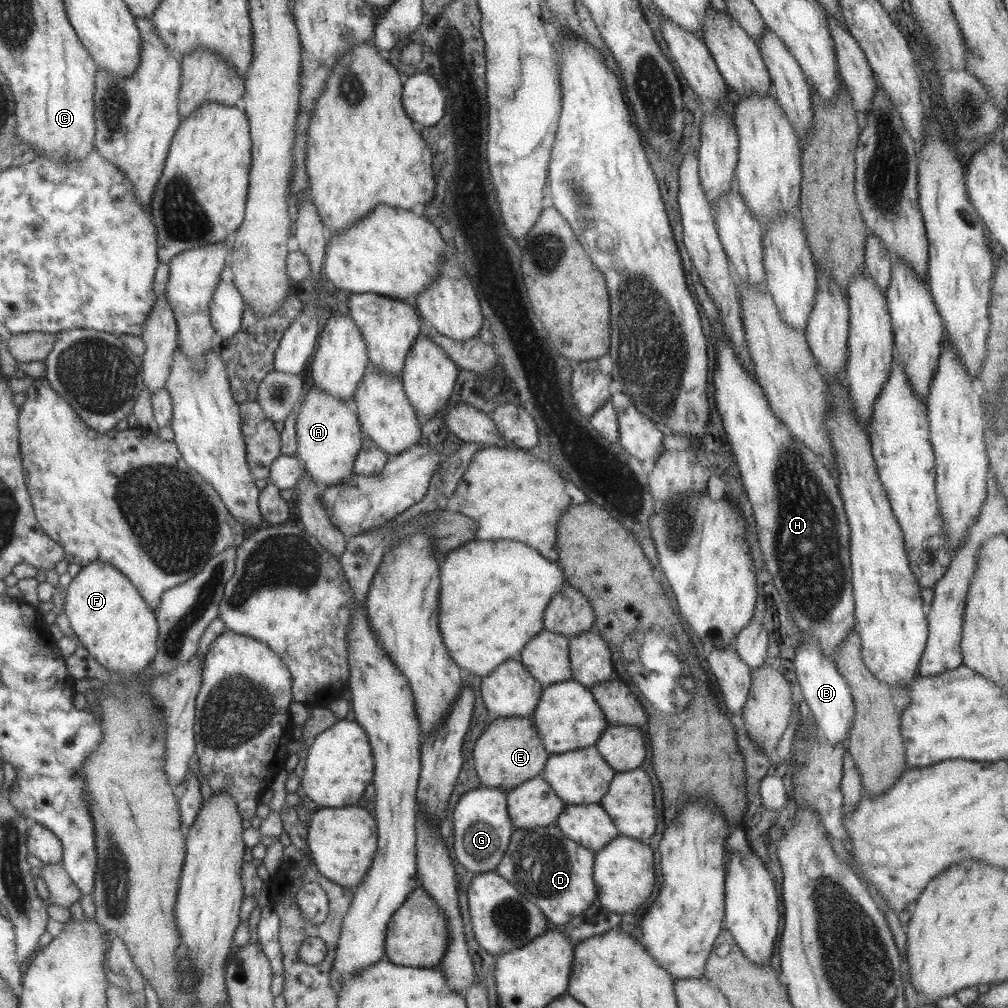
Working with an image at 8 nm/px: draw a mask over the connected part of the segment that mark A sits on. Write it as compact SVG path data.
M312 385L305 394L305 400L298 408L295 420L295 456L303 464L304 470L325 486L335 486L353 473L353 461L361 448L361 426L356 411L350 402L341 402L335 396L325 394Z

